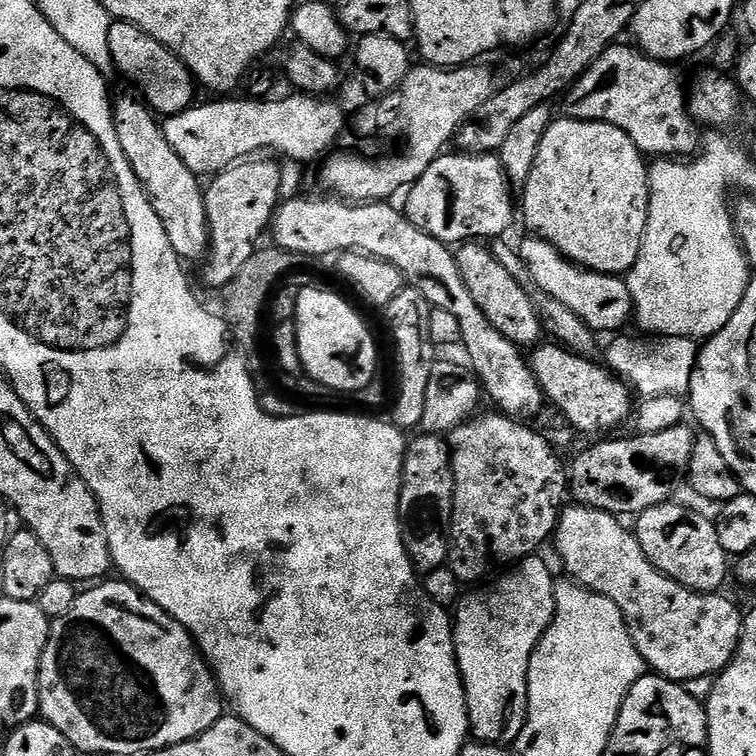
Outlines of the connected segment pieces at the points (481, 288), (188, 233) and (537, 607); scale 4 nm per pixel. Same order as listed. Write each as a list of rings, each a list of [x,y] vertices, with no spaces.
[[[465,242],[455,249],[454,255],[462,274],[462,282],[466,282],[466,290],[470,290],[474,302],[478,302],[482,314],[486,314],[486,318],[494,322],[496,329],[510,338],[510,342],[521,346],[541,343],[542,325],[534,302],[528,297],[526,290],[522,290],[522,286],[514,282],[514,274],[510,274],[510,270],[506,270],[502,262],[492,257],[491,247],[480,242]]]
[[[124,96],[114,104],[116,133],[122,146],[122,154],[130,162],[138,182],[148,196],[150,206],[154,206],[154,214],[162,222],[166,230],[166,238],[170,238],[170,246],[176,251],[181,261],[196,260],[208,254],[208,219],[204,205],[204,188],[196,173],[191,172],[178,158],[174,146],[166,142],[161,121],[148,105],[135,100],[132,96]]]
[[[540,554],[524,557],[504,574],[501,580],[493,579],[488,582],[493,584],[485,583],[483,586],[473,587],[461,595],[454,608],[452,637],[456,643],[456,661],[460,667],[460,677],[468,703],[468,726],[471,735],[485,744],[508,746],[516,741],[526,722],[530,658],[538,642],[552,625],[556,613],[557,581],[552,580],[552,572]]]

